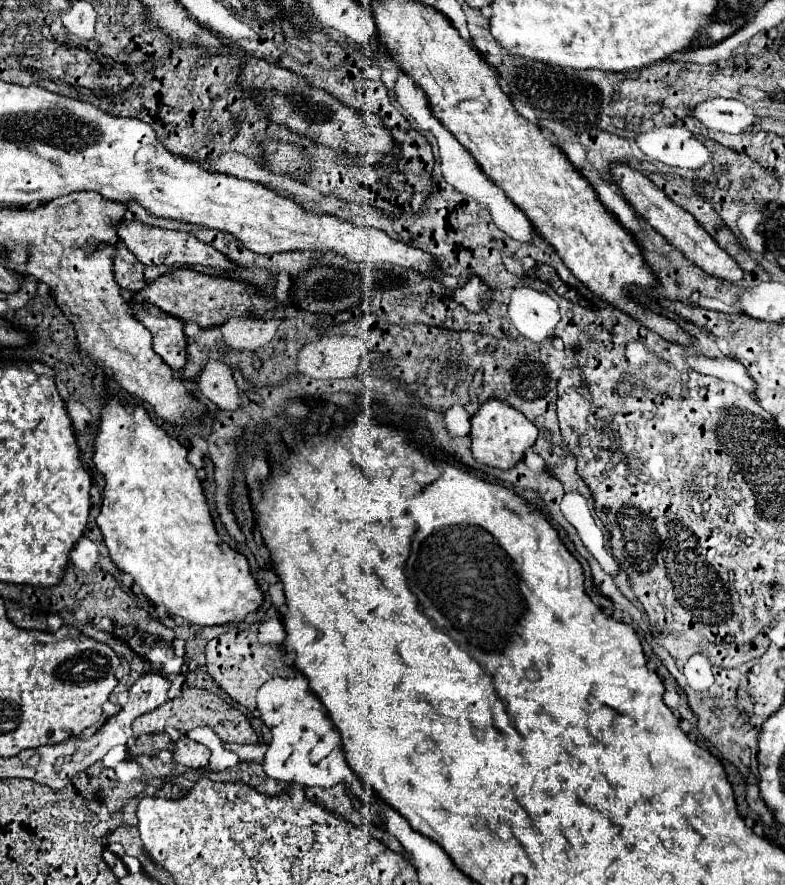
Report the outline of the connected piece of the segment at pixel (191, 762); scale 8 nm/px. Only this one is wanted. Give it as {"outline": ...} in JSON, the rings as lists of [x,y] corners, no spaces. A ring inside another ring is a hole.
{"outline":[[[186,735],[174,741],[174,749],[172,749],[172,757],[176,763],[182,763],[184,767],[190,769],[198,769],[198,767],[206,767],[208,759],[210,759],[210,749],[206,749],[204,745],[188,739]]]}

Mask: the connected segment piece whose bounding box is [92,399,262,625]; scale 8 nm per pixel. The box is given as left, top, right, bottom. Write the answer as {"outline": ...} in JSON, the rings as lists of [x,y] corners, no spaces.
{"outline":[[[108,399],[106,405],[102,407],[102,411],[100,411],[100,423],[98,423],[98,433],[96,433],[96,439],[94,439],[94,455],[92,455],[96,469],[104,475],[104,481],[106,481],[104,497],[102,497],[102,509],[100,509],[100,515],[96,519],[96,525],[100,527],[100,531],[104,535],[104,543],[108,547],[108,553],[110,553],[112,561],[118,565],[118,569],[132,575],[132,579],[140,587],[140,591],[150,601],[164,605],[170,615],[180,617],[182,621],[194,623],[194,625],[224,625],[224,623],[232,623],[232,621],[242,621],[248,613],[254,613],[260,607],[262,591],[260,591],[258,583],[254,581],[254,577],[250,573],[246,557],[242,553],[234,551],[232,547],[228,547],[224,541],[220,541],[216,527],[214,527],[214,521],[212,521],[212,515],[210,515],[208,505],[206,505],[206,497],[202,493],[202,485],[196,477],[196,467],[192,467],[188,463],[186,455],[188,455],[186,447],[180,445],[170,435],[166,435],[166,431],[162,427],[154,425],[148,411],[142,405],[124,405],[118,399]]]}

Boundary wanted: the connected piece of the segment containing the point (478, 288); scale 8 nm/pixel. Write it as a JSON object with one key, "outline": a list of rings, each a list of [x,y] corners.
{"outline":[[[472,277],[462,289],[454,289],[452,299],[460,305],[464,305],[468,311],[480,311],[482,305],[486,305],[492,297],[492,289],[486,287],[478,277]]]}

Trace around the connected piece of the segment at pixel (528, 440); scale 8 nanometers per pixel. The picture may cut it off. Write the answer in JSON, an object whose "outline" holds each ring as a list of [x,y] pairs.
{"outline":[[[488,399],[472,415],[470,437],[472,437],[472,453],[478,463],[484,463],[490,467],[500,467],[500,469],[510,469],[524,457],[526,449],[536,443],[538,429],[532,421],[528,421],[524,417],[522,411],[518,411],[510,403],[498,401],[498,399]]]}

